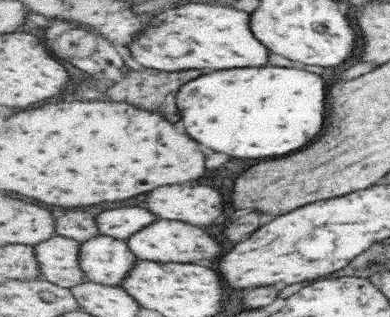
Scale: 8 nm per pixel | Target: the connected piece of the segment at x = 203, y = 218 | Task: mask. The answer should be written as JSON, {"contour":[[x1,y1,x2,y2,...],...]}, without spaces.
{"contour":[[159,186,147,196,147,208,159,218,213,226,225,214,225,198,211,186]]}

